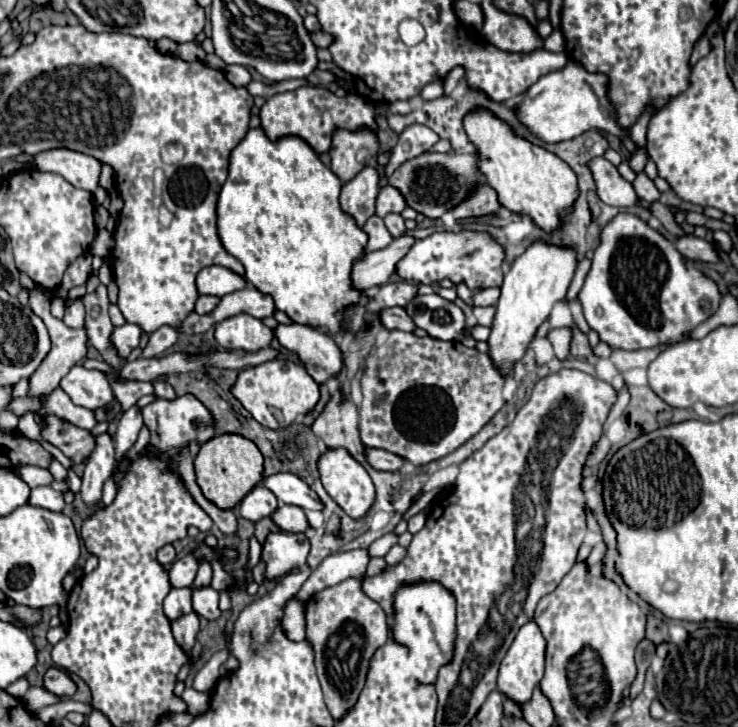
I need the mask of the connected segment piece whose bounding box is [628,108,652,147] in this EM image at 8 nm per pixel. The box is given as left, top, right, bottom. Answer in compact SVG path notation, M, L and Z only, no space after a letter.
M648 108L648 110L642 114L642 118L638 120L638 124L628 130L628 136L632 138L632 142L636 143L638 147L646 147L646 133L648 128L646 124L648 124L648 120L650 120L650 114L652 114L652 108Z

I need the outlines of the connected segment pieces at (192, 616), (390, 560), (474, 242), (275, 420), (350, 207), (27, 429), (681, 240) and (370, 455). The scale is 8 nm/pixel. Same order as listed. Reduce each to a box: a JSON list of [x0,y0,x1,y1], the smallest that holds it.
[[172,612,198,654],[384,544,407,565],[396,230,504,288],[230,360,320,430],[340,166,378,226],[18,412,40,440],[676,234,718,262],[364,448,404,472]]

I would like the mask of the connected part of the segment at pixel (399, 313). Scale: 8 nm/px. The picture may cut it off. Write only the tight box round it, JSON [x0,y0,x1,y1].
[378,308,416,332]

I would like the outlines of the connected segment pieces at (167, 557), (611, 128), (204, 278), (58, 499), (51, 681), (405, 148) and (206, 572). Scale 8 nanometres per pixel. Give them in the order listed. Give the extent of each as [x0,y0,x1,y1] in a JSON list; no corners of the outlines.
[[156,544,176,568],[514,60,626,144],[196,266,246,296],[30,486,64,512],[44,668,76,696],[384,124,438,178],[194,560,212,586]]

